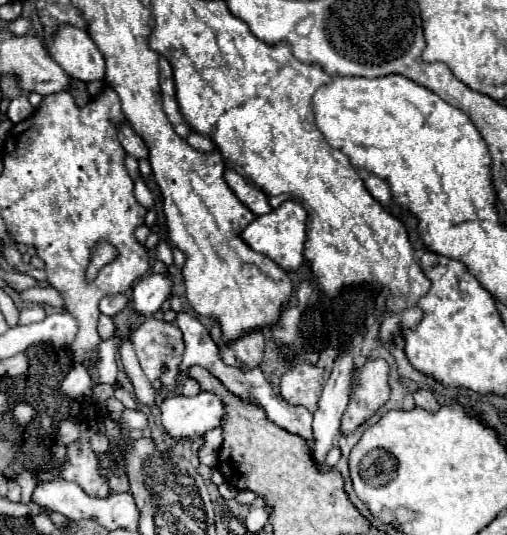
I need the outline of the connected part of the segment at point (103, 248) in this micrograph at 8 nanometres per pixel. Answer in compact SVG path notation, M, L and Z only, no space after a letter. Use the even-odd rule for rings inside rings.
M98 243L94 247L94 251L92 251L92 263L88 267L86 277L92 281L96 277L96 273L98 273L98 269L104 267L106 263L110 263L112 259L116 259L116 249L112 245L108 245L108 243Z

